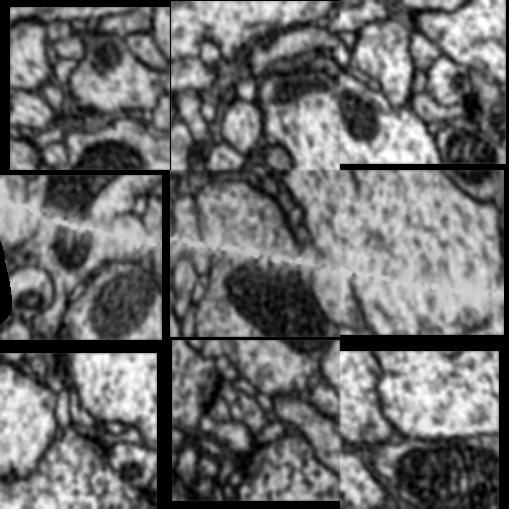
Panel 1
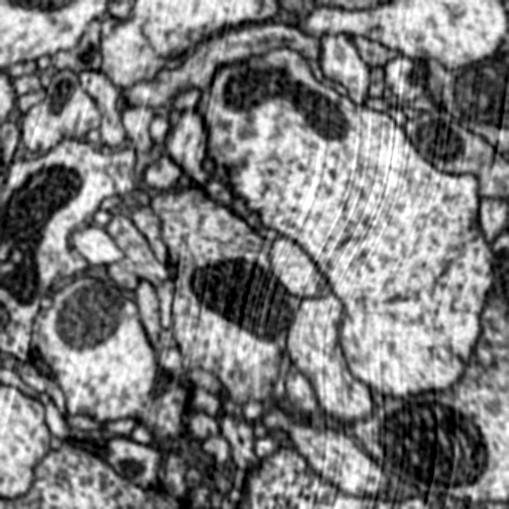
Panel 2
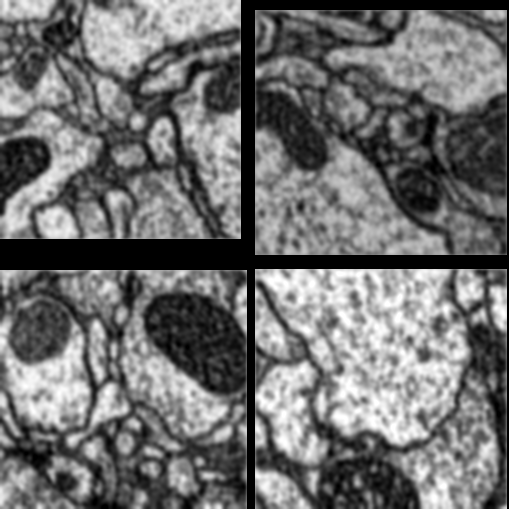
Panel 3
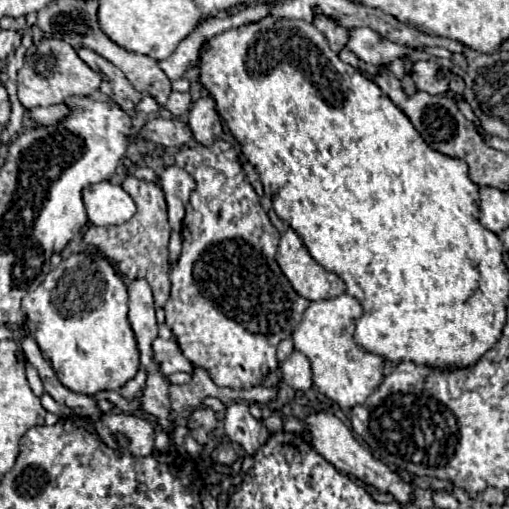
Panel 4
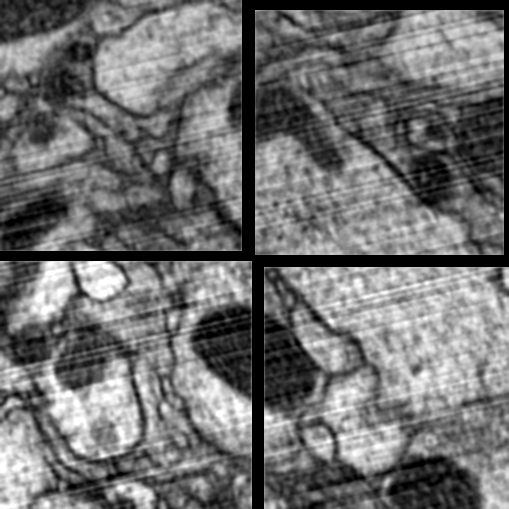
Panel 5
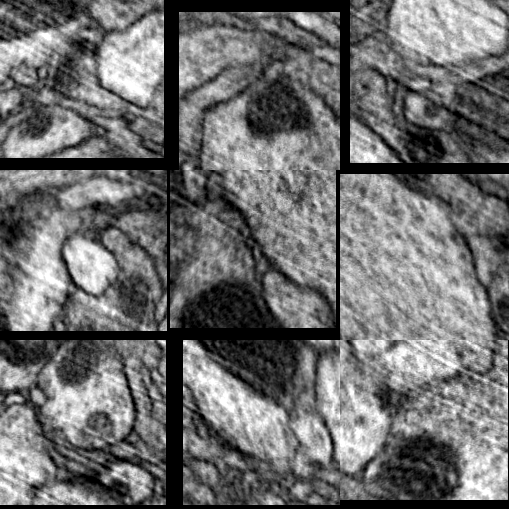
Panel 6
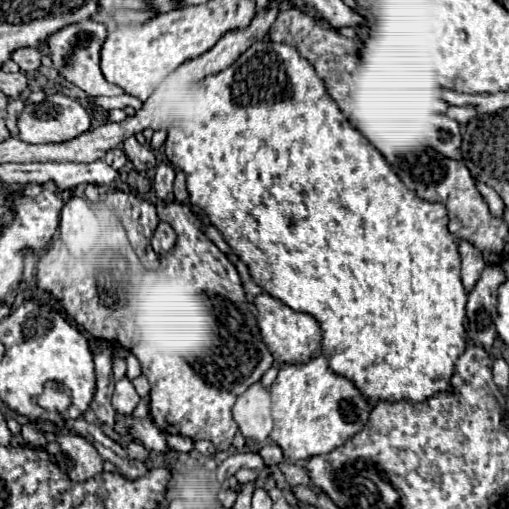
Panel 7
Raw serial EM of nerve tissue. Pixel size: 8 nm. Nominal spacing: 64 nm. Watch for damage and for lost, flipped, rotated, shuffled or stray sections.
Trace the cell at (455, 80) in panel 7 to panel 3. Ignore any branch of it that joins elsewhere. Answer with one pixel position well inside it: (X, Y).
(444, 63)

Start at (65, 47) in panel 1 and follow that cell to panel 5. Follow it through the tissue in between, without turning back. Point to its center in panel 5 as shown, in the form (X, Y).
(5, 109)

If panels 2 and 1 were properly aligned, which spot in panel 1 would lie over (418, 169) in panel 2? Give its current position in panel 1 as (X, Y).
(438, 182)

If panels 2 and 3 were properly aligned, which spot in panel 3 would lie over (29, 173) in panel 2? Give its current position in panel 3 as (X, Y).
(0, 142)

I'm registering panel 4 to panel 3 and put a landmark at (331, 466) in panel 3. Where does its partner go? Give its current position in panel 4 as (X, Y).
(376, 402)

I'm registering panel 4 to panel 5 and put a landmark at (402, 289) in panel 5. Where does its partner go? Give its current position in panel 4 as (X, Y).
(386, 224)

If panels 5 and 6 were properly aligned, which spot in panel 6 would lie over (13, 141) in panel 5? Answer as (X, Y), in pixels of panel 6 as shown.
(9, 130)

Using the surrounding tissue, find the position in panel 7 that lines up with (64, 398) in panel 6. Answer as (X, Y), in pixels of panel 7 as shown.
(20, 358)

